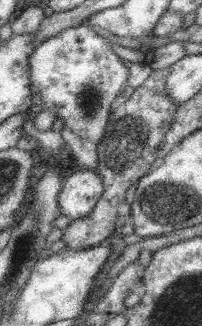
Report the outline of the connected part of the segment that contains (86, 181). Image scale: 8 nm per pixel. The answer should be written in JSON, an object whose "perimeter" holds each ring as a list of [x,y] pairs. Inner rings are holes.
{"perimeter":[[[80,169],[71,173],[57,195],[60,214],[70,220],[85,217],[95,207],[102,191],[103,182],[93,170]]]}

